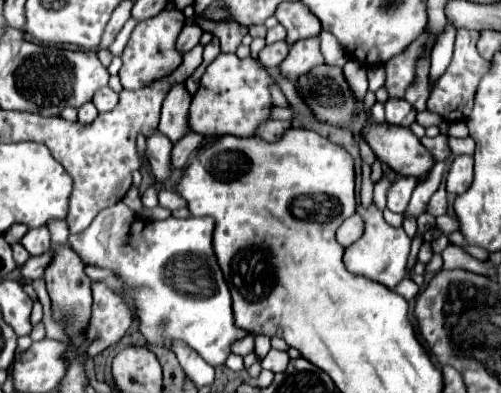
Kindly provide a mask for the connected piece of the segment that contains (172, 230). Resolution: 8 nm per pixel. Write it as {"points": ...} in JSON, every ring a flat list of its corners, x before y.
{"points":[[120,201,112,207,106,207,86,231,70,234,70,243,86,265,110,267,122,277,126,291,132,295,136,303,140,331,148,343,160,345,164,337,182,339,206,363,218,367,224,365,226,357,230,355,230,345,236,339,242,339,246,331,234,327,230,291,214,257,212,231,214,231,212,217,188,217,188,219,168,217,164,221,142,221,134,217,132,211]]}

